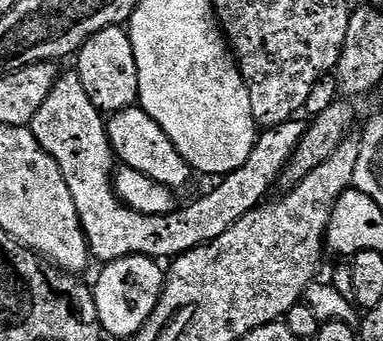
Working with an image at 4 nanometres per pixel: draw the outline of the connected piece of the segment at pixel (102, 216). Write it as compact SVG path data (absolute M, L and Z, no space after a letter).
M61 72L57 76L54 88L50 90L46 103L42 103L38 115L34 115L30 128L40 146L54 159L54 163L58 163L62 179L66 179L66 187L70 187L82 231L88 240L89 254L95 260L97 257L100 263L107 263L123 257L172 259L218 239L222 231L234 227L234 223L242 220L269 196L267 193L272 188L277 188L282 171L298 147L306 125L303 120L293 119L273 129L263 130L257 136L256 145L245 165L227 174L213 193L190 202L185 209L184 206L177 208L176 212L165 217L142 215L118 199L114 184L114 154L106 117L98 107L94 107L94 103L90 103L90 95L86 95L79 73Z

